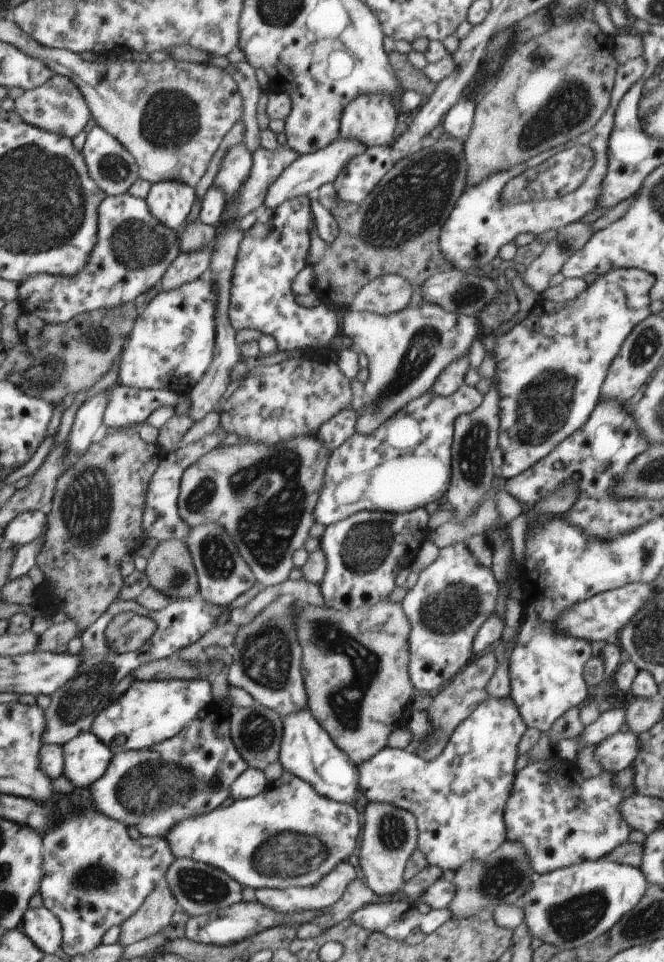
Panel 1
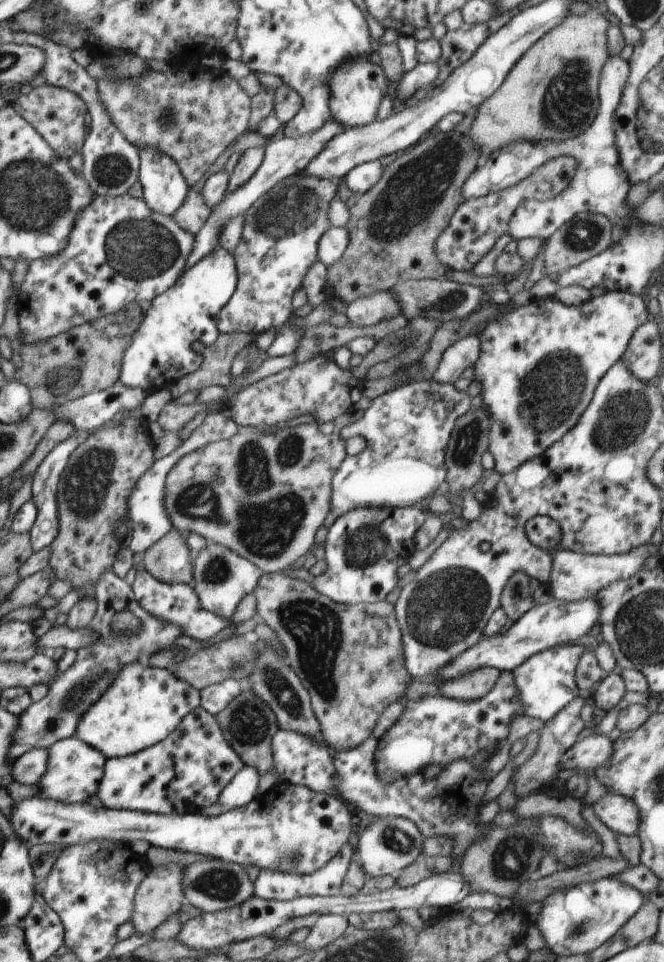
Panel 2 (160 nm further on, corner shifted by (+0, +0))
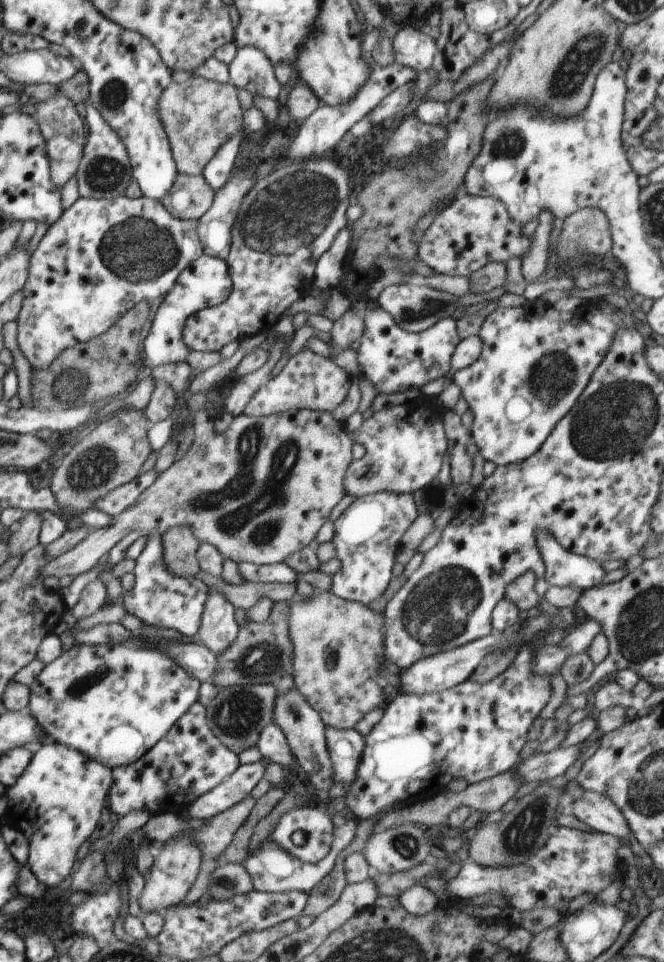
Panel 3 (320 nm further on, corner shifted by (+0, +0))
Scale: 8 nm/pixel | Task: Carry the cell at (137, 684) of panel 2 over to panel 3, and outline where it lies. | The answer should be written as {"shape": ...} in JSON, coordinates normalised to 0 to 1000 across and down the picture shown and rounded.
{"shape":[[[199,662],[188,668],[163,668],[139,672],[114,668],[108,674],[96,677],[81,688],[71,690],[60,701],[51,705],[44,713],[45,721],[41,735],[45,737],[47,743],[56,747],[59,755],[72,763],[75,769],[98,774],[170,799],[205,792],[242,767],[247,767],[259,757],[259,754],[298,728],[301,712],[303,708],[292,702],[285,702],[265,688],[256,686],[250,680],[244,680],[238,676],[226,674],[226,672],[217,672],[212,665],[205,662]]]}

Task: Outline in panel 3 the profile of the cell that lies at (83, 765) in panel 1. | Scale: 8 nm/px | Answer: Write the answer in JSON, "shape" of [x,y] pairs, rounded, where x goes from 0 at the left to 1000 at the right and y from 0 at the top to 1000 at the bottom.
{"shape":[[[77,769],[51,780],[44,796],[18,817],[9,818],[6,827],[11,841],[6,856],[30,863],[39,870],[44,879],[39,898],[59,919],[90,923],[102,916],[125,881],[133,878],[142,863],[146,863],[145,858],[151,848],[155,848],[154,841],[169,814],[170,805],[166,797]]]}

